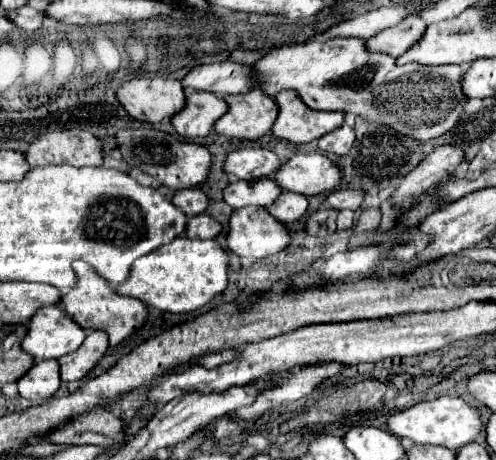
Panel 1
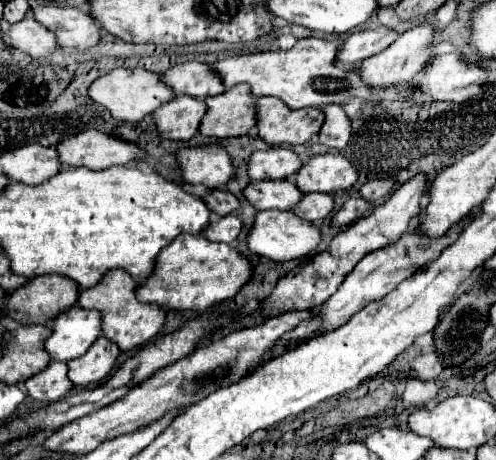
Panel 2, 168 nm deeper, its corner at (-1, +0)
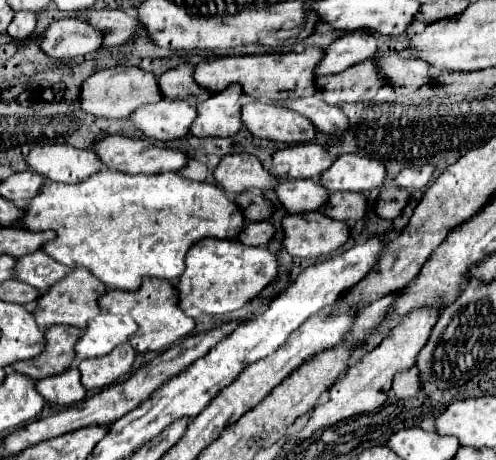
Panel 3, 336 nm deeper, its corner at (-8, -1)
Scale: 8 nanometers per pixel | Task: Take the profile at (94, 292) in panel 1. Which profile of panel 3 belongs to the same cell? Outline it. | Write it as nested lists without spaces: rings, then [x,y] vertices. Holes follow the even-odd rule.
[[[144,277],[140,289],[136,291],[106,291],[98,299],[98,305],[114,315],[130,315],[136,321],[138,331],[130,337],[130,345],[138,353],[166,349],[174,345],[178,339],[184,339],[186,335],[190,335],[194,329],[194,319],[190,319],[178,309],[178,297],[176,297],[174,285],[154,277]]]

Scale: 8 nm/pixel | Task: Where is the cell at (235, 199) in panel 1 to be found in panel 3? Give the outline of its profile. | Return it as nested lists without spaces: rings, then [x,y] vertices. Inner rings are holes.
[[[282,179],[276,195],[286,213],[308,213],[324,207],[330,193],[314,179]]]

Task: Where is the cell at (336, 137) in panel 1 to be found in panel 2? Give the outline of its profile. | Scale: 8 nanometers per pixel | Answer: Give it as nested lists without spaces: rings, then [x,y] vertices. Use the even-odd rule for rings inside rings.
[[[321,106],[321,112],[325,114],[325,122],[319,132],[319,142],[343,150],[351,136],[351,122],[341,106]]]

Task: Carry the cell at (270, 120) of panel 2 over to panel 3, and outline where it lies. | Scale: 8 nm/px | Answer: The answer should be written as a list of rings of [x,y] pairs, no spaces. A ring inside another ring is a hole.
[[[246,103],[242,107],[242,123],[254,137],[288,145],[308,143],[316,135],[316,127],[310,119],[276,103]]]

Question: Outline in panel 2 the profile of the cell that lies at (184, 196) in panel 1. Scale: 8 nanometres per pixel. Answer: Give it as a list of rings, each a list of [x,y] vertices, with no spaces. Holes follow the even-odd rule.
[[[211,190],[211,194],[205,198],[205,202],[211,208],[211,212],[217,216],[233,214],[239,208],[237,196],[233,196],[229,190]]]

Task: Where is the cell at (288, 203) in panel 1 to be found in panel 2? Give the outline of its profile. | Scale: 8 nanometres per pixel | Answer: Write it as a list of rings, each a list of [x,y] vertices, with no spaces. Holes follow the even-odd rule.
[[[305,194],[301,202],[293,208],[293,212],[299,218],[305,218],[309,222],[323,222],[333,212],[335,200],[331,194]]]

